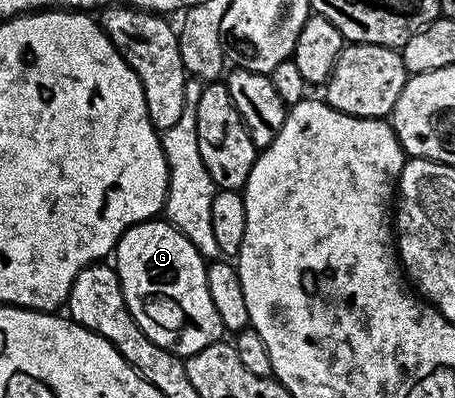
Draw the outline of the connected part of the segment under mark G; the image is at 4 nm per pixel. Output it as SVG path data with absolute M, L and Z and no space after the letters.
M161 217L128 227L117 242L115 266L131 317L155 345L188 357L222 338L219 312L207 289L207 261L178 227Z

